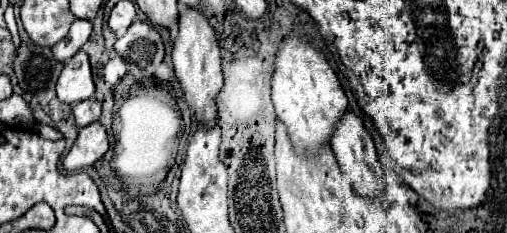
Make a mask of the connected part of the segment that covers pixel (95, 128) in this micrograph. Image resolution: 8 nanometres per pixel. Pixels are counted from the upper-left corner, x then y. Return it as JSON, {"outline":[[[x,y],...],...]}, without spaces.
{"outline":[[[91,123],[79,129],[79,135],[63,159],[65,171],[77,171],[81,167],[89,167],[99,161],[109,149],[107,131],[101,123]]]}

